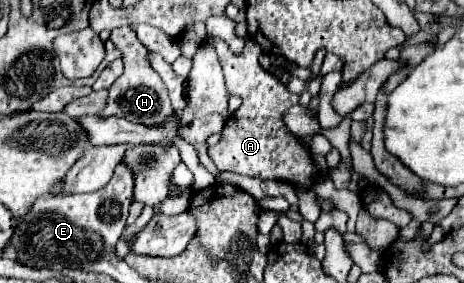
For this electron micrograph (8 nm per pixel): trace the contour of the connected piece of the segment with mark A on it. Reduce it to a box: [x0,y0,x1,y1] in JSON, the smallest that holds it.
[210,40,316,186]

